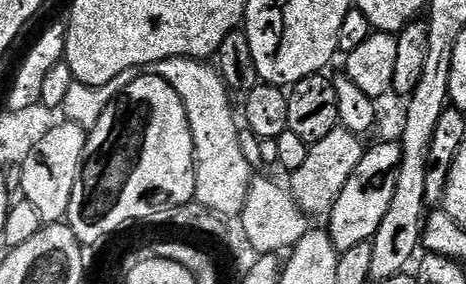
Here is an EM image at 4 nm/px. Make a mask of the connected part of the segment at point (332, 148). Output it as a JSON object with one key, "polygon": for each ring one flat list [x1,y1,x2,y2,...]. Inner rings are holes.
{"polygon":[[339,125,327,137,323,137,321,141,309,147,305,163,293,171,289,177,291,179,289,190,304,213,313,217,317,217,319,213,328,214,335,205,337,195,344,189,345,183,349,181,349,176,356,170,363,158,365,145,362,145,360,141,362,140,358,134,353,134]]}

